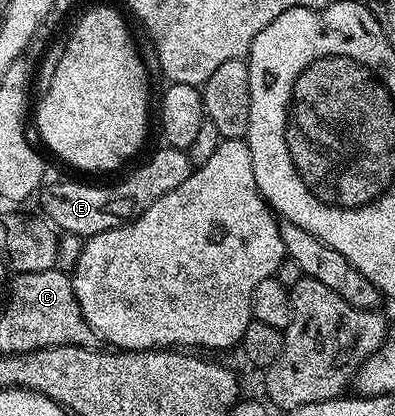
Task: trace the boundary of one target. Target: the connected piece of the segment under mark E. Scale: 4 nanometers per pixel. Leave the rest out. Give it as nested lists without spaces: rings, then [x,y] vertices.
[[[159,146],[160,149],[143,167],[138,167],[127,179],[119,181],[115,187],[97,187],[94,183],[54,183],[43,186],[41,214],[59,232],[68,235],[89,237],[116,229],[125,223],[131,223],[148,205],[160,201],[164,193],[172,193],[176,185],[188,181],[192,164],[189,154],[181,147]]]

